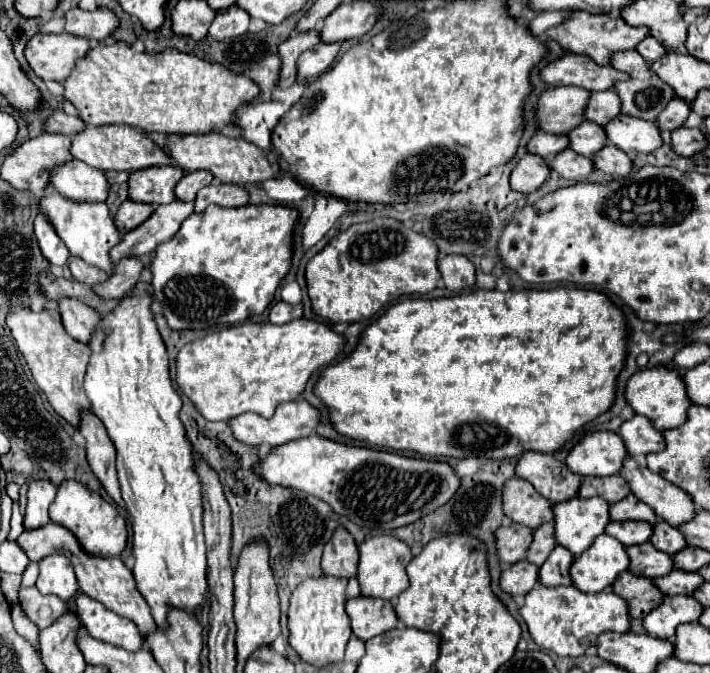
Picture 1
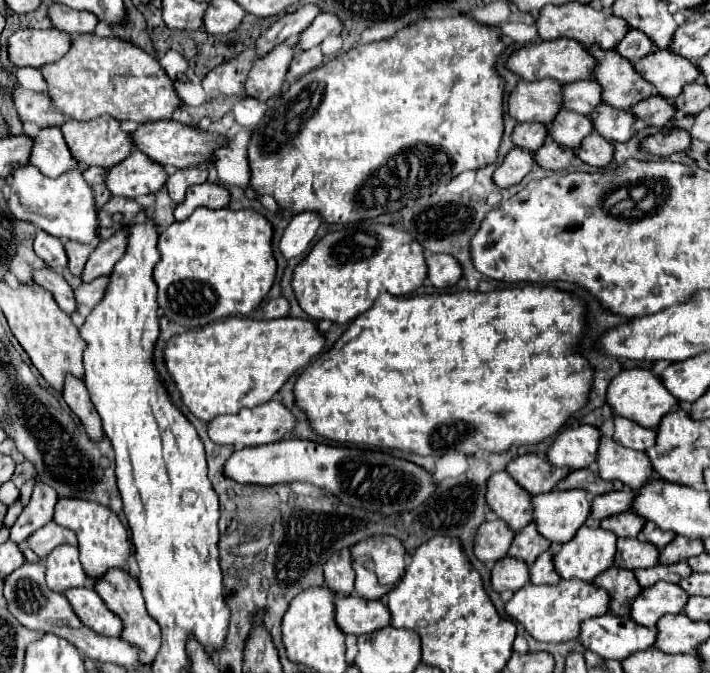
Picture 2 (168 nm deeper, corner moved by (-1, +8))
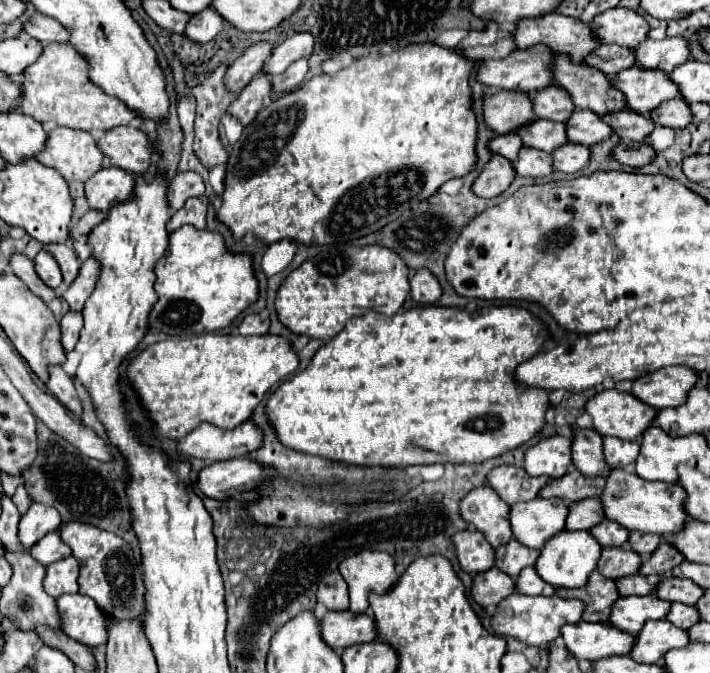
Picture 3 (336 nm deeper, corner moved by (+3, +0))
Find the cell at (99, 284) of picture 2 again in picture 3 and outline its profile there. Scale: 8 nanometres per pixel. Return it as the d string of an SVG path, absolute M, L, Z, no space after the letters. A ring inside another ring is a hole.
M67 312L61 318L61 344L65 352L71 352L75 348L81 328L83 328L81 312Z

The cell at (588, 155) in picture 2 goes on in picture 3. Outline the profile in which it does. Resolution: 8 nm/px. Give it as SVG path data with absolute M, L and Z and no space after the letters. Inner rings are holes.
M565 142L563 146L553 150L553 170L563 174L575 174L589 162L589 150L579 144Z

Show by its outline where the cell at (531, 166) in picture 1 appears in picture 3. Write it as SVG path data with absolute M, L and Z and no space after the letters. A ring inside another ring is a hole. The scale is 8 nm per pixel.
M493 154L491 160L483 166L477 180L473 182L473 192L481 198L495 198L509 188L513 176L513 164L507 162L503 156Z

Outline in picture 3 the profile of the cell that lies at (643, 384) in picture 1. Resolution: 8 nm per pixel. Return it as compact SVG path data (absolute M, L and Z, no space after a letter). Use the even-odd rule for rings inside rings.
M615 388L597 392L595 396L591 396L585 404L585 412L593 418L593 428L601 436L615 436L621 440L639 440L641 432L645 432L645 428L653 422L653 416L657 414L657 410L653 410L653 408L641 404L641 400L633 398L631 392L619 392Z

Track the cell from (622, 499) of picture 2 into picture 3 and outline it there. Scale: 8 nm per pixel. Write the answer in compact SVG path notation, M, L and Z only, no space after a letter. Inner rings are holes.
M585 498L585 500L569 504L565 528L567 530L589 530L595 524L599 524L601 520L603 520L603 512L601 512L599 500L597 498Z

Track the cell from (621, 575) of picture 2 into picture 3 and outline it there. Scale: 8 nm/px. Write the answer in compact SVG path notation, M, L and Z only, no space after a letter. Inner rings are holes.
M597 570L591 572L591 576L583 588L577 588L577 590L561 588L561 590L557 590L557 596L577 598L577 600L585 602L585 612L583 612L585 622L607 622L609 608L613 606L613 600L619 598L615 582L601 576Z

